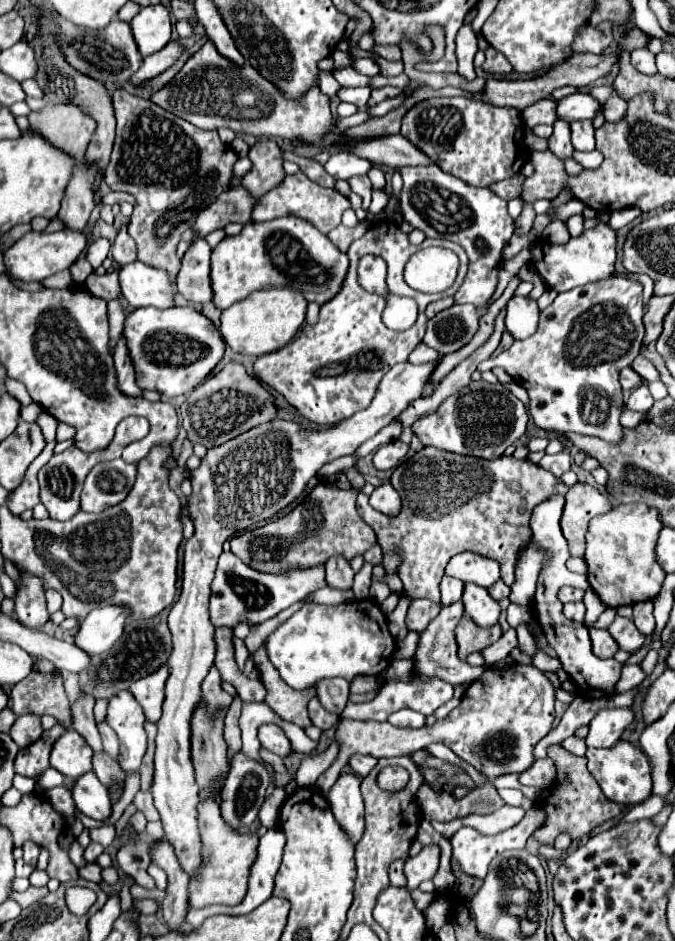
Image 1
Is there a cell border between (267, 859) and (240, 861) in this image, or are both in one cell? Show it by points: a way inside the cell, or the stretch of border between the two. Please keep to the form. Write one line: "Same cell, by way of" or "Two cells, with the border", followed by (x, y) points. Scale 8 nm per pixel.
Two cells, with the border (189, 909), (205, 908), (206, 906), (213, 905), (235, 906), (239, 904), (239, 901), (243, 900), (247, 892), (249, 869), (257, 856), (259, 838)

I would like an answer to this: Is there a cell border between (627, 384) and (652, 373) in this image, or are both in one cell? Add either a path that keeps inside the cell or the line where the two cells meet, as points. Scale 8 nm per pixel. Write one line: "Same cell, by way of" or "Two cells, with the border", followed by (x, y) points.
Two cells, with the border (631, 367), (632, 370), (635, 370), (643, 378), (643, 381)

